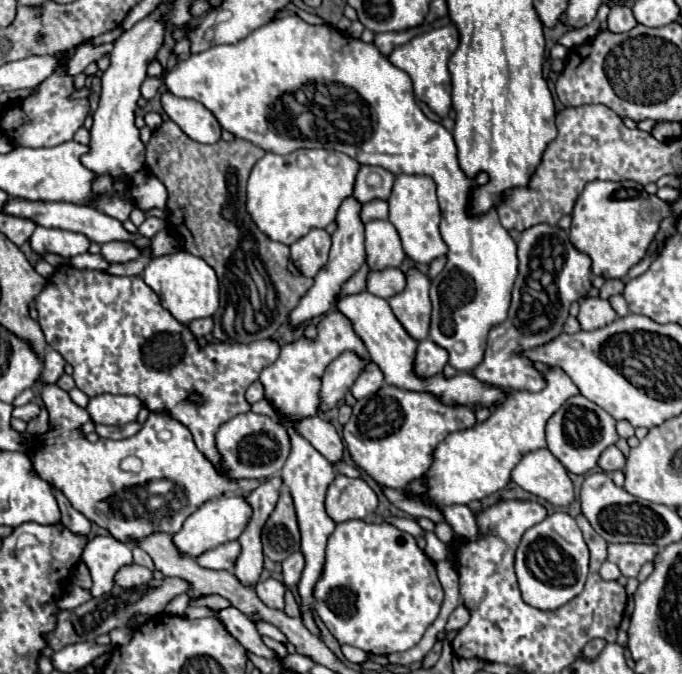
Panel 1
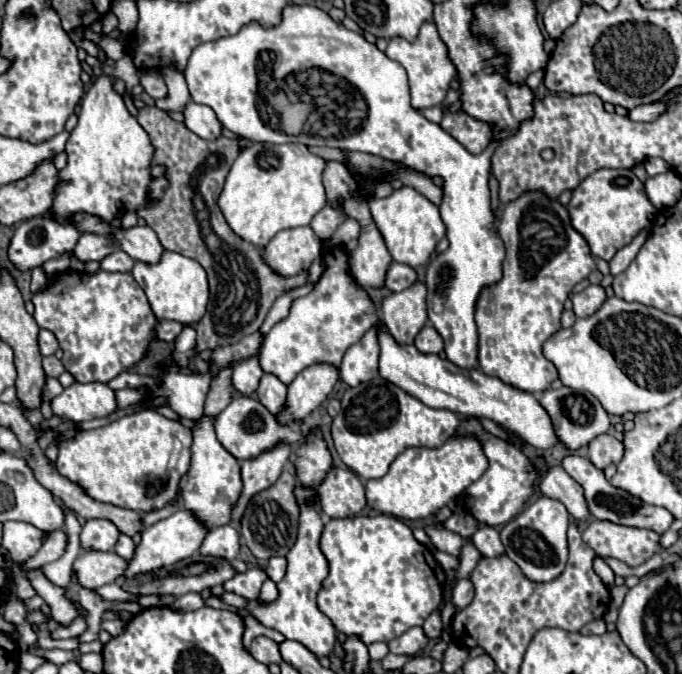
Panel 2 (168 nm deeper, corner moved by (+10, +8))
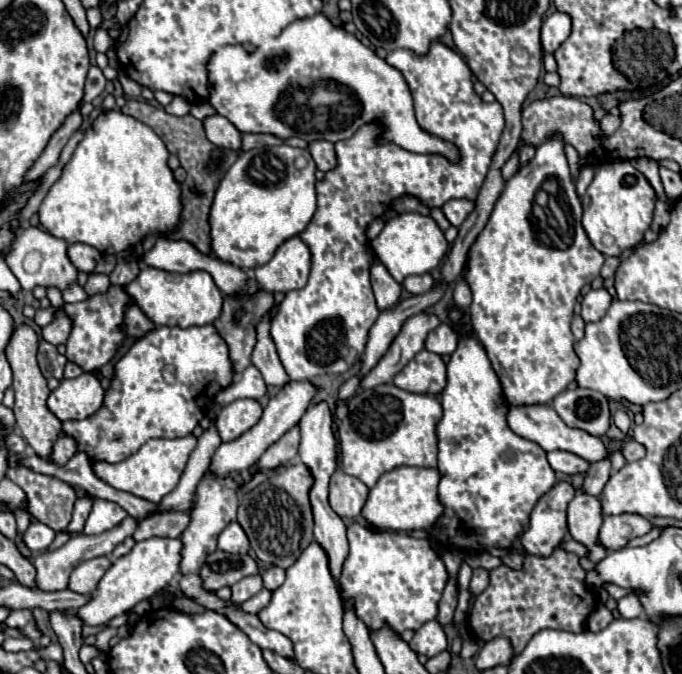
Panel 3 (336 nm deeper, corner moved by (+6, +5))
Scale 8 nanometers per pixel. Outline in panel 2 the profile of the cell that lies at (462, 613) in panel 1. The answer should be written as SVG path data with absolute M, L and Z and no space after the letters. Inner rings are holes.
M469 578L465 580L459 580L455 590L453 590L453 604L457 608L465 608L469 606L469 602L473 600L473 594L475 594L475 588L473 588L473 582Z

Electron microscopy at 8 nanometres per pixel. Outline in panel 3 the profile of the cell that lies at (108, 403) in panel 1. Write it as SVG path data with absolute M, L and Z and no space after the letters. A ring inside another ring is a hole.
M83 373L77 379L61 379L61 385L51 391L47 407L59 421L87 419L101 409L105 401L105 389L91 373Z

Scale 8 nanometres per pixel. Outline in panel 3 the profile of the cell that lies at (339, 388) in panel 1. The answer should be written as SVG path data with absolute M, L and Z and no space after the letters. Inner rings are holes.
M289 381L271 401L269 405L263 409L263 417L261 421L251 429L247 431L245 435L241 435L239 439L231 441L231 443L221 443L221 447L215 451L213 459L211 459L211 471L221 475L221 477L227 477L227 475L233 475L233 473L243 473L247 471L263 453L269 445L273 445L285 431L289 431L289 427L295 427L299 421L301 421L301 415L305 415L305 411L309 409L313 397L317 395L317 387L309 381Z

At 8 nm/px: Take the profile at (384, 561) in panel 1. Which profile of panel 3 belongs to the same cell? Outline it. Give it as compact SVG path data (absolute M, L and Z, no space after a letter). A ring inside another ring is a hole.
M353 523L347 527L349 539L349 555L341 569L341 599L345 603L353 603L357 617L367 625L369 631L379 631L381 627L391 627L397 635L411 629L417 631L421 625L437 617L437 603L443 595L443 587L449 581L449 573L443 567L443 561L433 551L431 543L425 539L411 537L409 533L399 531L379 531L373 527L365 527Z

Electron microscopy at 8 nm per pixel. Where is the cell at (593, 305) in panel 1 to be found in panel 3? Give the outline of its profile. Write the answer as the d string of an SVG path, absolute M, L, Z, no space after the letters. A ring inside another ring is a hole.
M597 289L597 291L589 291L585 297L583 297L583 303L581 303L581 317L585 319L585 323L589 321L599 321L605 311L609 309L609 303L611 303L611 295L607 293L607 289Z

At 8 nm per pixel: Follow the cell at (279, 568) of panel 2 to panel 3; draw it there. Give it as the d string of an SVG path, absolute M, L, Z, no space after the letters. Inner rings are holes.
M269 567L263 575L263 585L269 591L275 591L277 587L281 587L283 581L285 581L285 569L281 569L281 567Z

